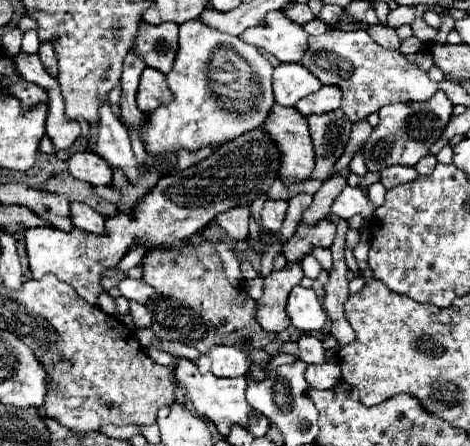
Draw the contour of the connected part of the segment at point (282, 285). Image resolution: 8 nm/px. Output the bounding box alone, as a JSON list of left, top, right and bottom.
[258,261,304,333]

